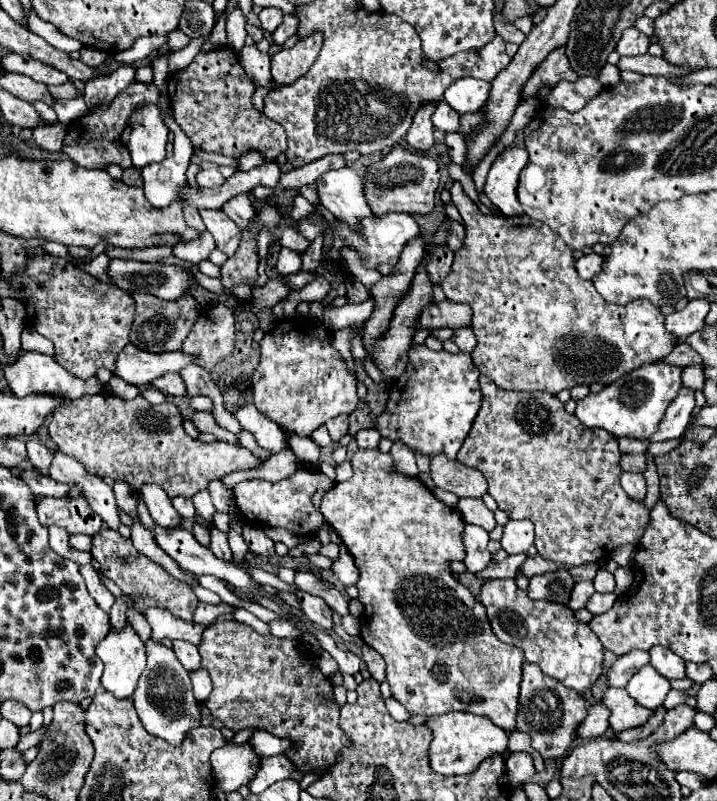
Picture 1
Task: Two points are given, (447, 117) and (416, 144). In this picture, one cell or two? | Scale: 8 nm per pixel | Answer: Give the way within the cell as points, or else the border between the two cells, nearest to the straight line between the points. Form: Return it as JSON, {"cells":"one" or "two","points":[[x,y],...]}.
{"cells":"two","points":[[434,127],[432,117],[435,113],[435,108],[439,105],[439,101]]}

